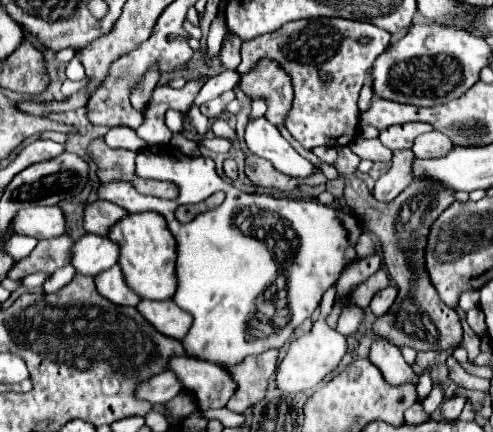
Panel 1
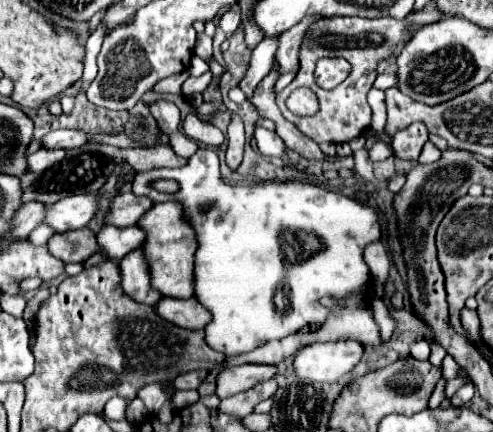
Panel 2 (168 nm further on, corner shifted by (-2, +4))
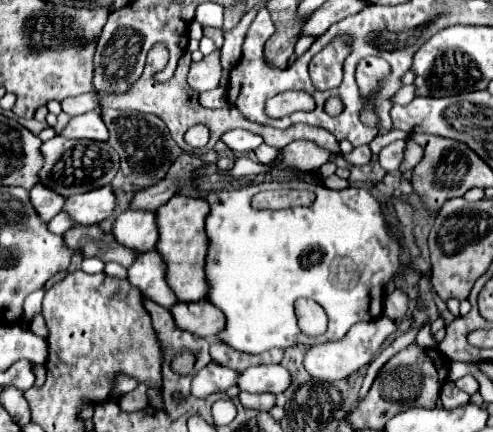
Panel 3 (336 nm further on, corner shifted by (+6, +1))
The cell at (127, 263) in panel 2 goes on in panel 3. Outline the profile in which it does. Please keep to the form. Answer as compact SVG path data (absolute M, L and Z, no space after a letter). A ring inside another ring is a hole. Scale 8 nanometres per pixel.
M158 251L142 253L132 267L128 267L128 281L140 289L142 295L156 299L162 307L172 307L178 303L178 297L166 283L166 263Z

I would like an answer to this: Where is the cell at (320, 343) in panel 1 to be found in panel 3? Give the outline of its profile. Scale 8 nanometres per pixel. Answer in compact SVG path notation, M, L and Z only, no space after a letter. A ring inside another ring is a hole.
M382 315L382 317L374 319L374 321L368 321L368 323L356 323L356 327L352 327L344 339L328 341L328 343L320 343L320 345L310 347L308 353L306 353L306 359L304 359L304 367L306 367L306 371L310 375L316 375L316 379L324 379L324 381L346 379L354 371L358 371L360 367L370 363L374 359L374 355L380 351L382 343L394 331L396 331L396 325L386 315Z

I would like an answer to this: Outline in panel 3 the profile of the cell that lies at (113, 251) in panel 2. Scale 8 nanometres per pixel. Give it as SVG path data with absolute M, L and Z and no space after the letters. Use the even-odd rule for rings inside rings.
M128 209L116 219L112 235L118 243L126 243L136 251L152 251L158 241L156 215L152 211Z

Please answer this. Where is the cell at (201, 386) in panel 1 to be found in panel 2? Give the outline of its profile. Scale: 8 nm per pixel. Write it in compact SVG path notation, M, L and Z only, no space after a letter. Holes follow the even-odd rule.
M242 364L242 366L230 366L218 372L216 376L216 396L220 400L230 398L238 392L244 392L258 382L270 380L276 376L274 366L262 366L262 364Z

